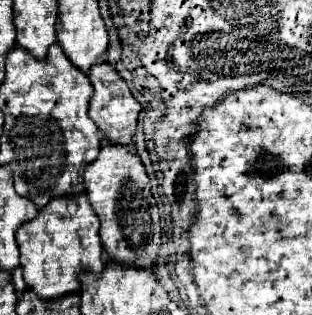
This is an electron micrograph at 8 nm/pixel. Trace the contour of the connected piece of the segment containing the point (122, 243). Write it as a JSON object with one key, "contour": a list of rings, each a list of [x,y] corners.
{"contour":[[[104,139],[100,143],[100,153],[96,157],[96,161],[92,161],[92,165],[88,165],[86,173],[84,173],[84,185],[86,185],[86,195],[96,211],[96,215],[100,217],[100,239],[102,245],[106,249],[106,255],[110,259],[122,261],[122,263],[132,263],[136,267],[140,267],[140,259],[148,259],[152,263],[152,259],[156,257],[156,247],[152,243],[160,241],[160,213],[158,213],[158,205],[156,199],[150,193],[150,179],[146,175],[146,169],[140,161],[140,157],[132,151],[132,149],[124,149],[124,145],[104,145]]]}

